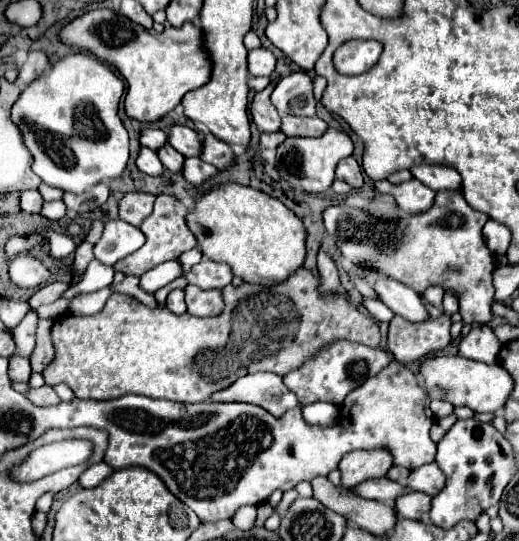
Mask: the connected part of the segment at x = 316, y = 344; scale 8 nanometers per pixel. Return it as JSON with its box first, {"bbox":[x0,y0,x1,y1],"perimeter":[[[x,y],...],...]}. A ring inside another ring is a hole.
{"bbox":[43,268,381,402],"perimeter":[[[297,268],[287,280],[261,286],[243,284],[239,288],[225,286],[225,308],[211,318],[197,318],[189,312],[177,316],[165,306],[147,308],[135,298],[123,294],[111,294],[105,308],[95,316],[61,316],[53,324],[53,348],[55,358],[43,370],[47,386],[67,384],[77,398],[111,400],[125,394],[143,394],[147,398],[165,398],[173,402],[203,402],[217,390],[231,386],[237,378],[253,372],[273,372],[287,376],[315,358],[325,346],[349,340],[369,348],[379,348],[381,332],[373,318],[359,312],[349,302],[325,300],[317,294],[317,276],[305,268]]]}

